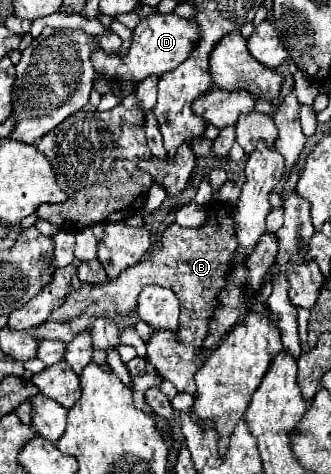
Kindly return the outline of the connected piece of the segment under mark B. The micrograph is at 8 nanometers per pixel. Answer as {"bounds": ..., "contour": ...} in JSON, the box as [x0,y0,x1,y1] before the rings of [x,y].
{"bounds":[31,203,237,345],"contour":[[[223,203],[209,205],[209,219],[199,229],[181,227],[177,223],[165,229],[161,239],[161,249],[151,255],[151,259],[141,261],[139,265],[125,269],[119,279],[109,281],[107,285],[83,285],[79,291],[69,293],[65,305],[51,313],[47,325],[39,325],[39,329],[31,329],[31,333],[43,341],[53,339],[61,343],[71,343],[71,339],[83,331],[91,331],[91,323],[97,317],[127,317],[137,309],[137,297],[145,285],[161,285],[175,291],[181,303],[181,327],[179,339],[185,345],[203,345],[207,339],[209,321],[213,317],[217,305],[217,293],[223,289],[231,275],[231,257],[237,249],[235,241],[235,225],[229,215],[229,209]]]}

